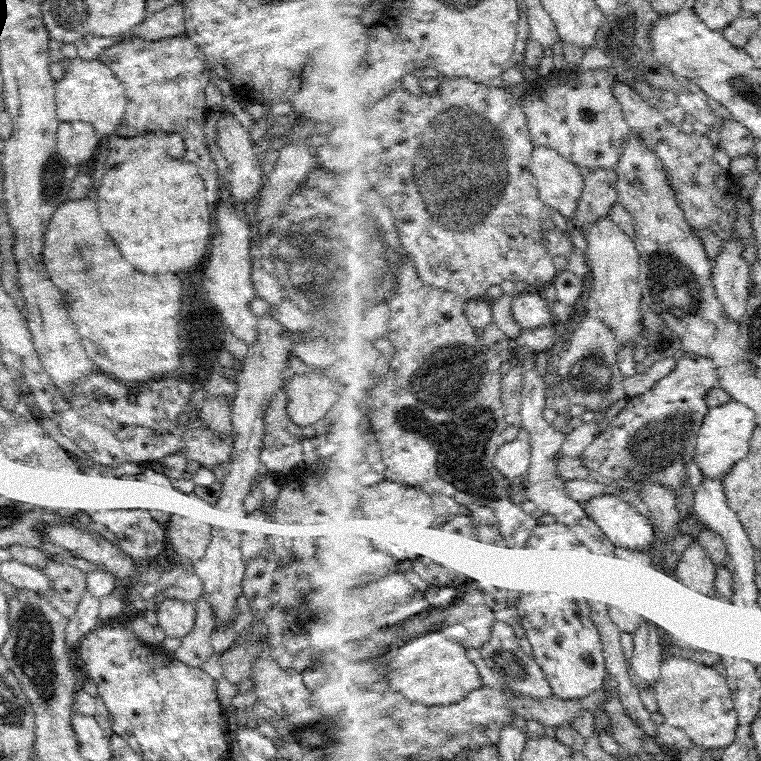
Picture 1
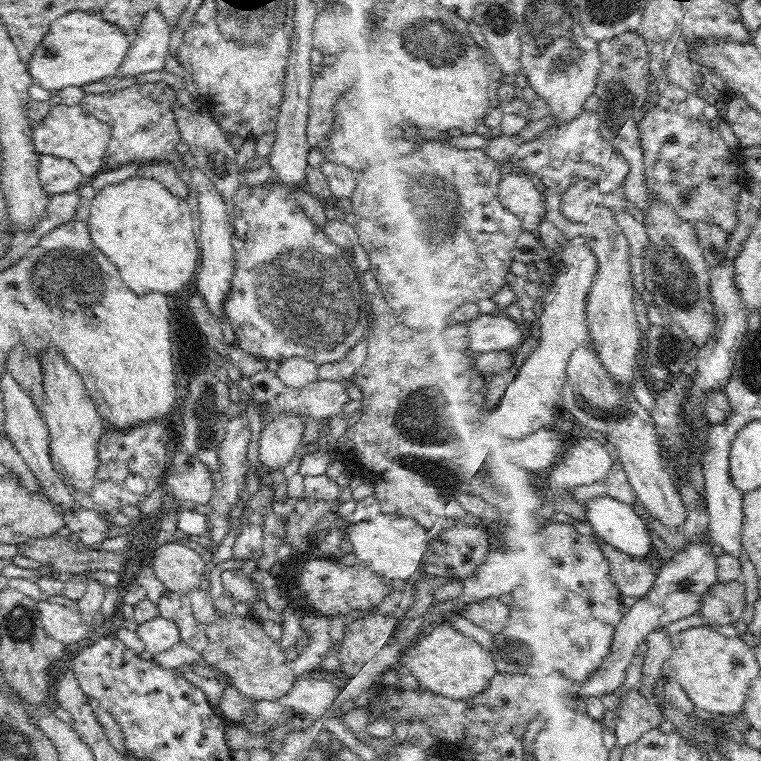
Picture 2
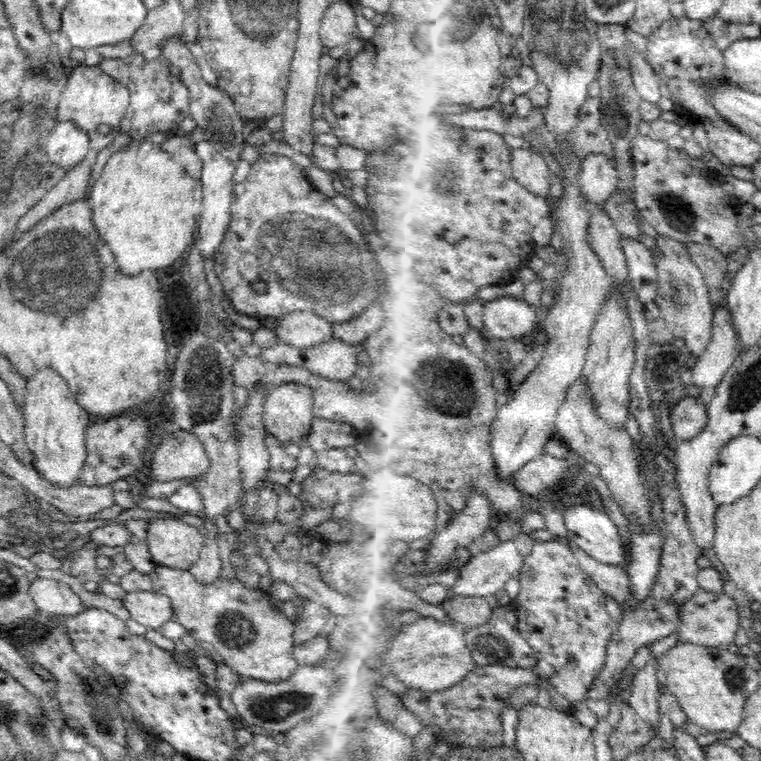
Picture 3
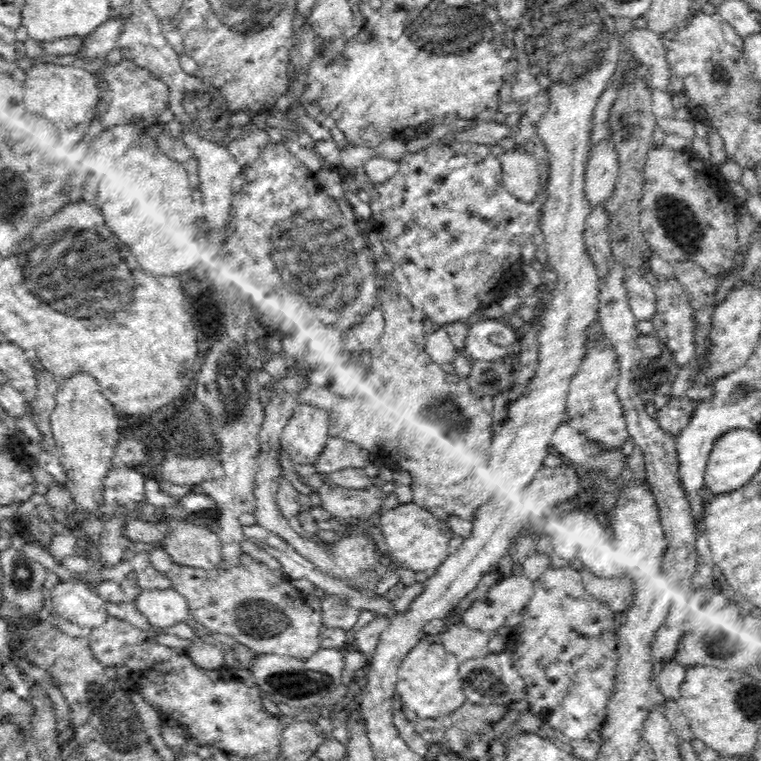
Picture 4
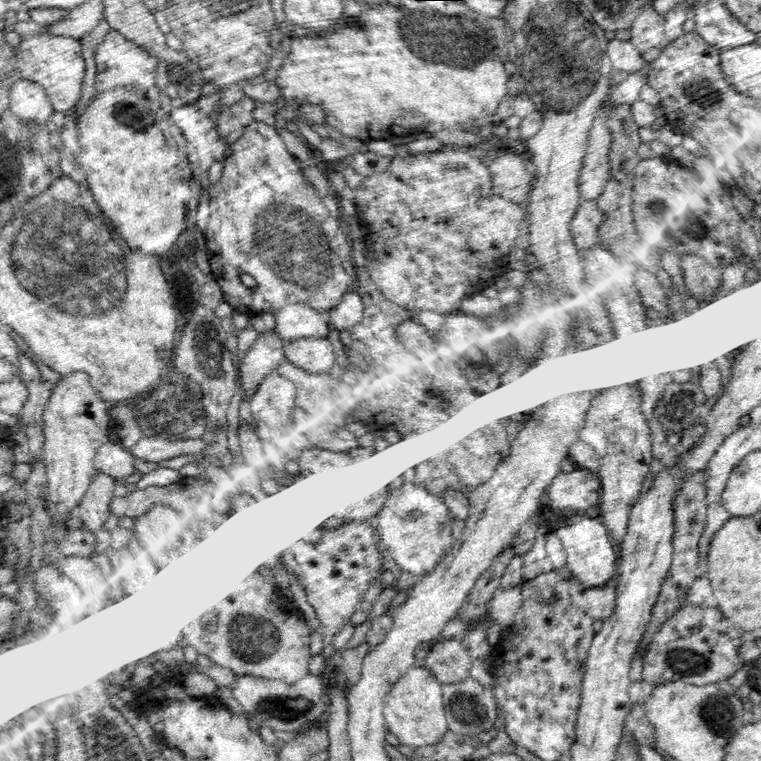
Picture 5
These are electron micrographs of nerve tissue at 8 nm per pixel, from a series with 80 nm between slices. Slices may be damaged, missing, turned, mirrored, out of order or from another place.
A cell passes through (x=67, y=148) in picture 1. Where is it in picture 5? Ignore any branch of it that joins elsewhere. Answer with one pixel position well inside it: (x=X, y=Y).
(x=29, y=101)

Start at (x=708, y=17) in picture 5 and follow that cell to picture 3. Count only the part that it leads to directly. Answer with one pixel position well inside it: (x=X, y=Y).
(x=725, y=33)

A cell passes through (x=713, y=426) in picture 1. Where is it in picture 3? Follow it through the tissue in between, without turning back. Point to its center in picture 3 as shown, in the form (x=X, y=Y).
(x=740, y=467)

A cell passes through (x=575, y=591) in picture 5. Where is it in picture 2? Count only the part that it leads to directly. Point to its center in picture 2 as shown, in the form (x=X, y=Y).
(x=635, y=579)

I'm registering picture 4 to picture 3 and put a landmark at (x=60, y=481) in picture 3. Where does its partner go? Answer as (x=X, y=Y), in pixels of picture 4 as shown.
(x=85, y=468)

